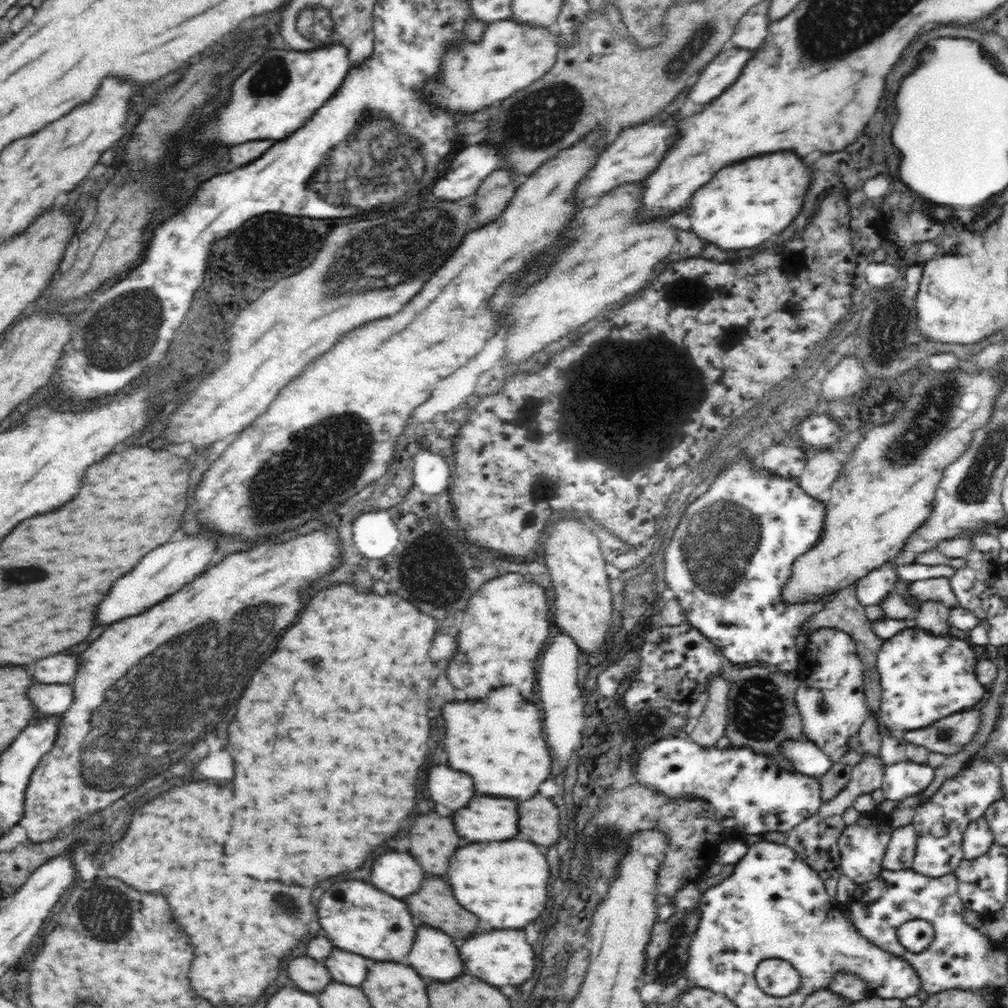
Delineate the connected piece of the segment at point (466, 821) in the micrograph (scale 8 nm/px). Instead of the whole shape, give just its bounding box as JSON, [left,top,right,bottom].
[452,796,518,842]

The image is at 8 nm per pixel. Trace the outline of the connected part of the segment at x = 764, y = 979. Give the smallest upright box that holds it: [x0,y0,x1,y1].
[755,959,801,997]

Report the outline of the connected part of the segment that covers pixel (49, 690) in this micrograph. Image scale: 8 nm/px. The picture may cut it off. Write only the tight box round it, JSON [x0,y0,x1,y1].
[32,684,74,722]

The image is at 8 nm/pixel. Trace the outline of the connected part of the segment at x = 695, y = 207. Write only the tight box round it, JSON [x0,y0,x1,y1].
[690,152,810,250]

